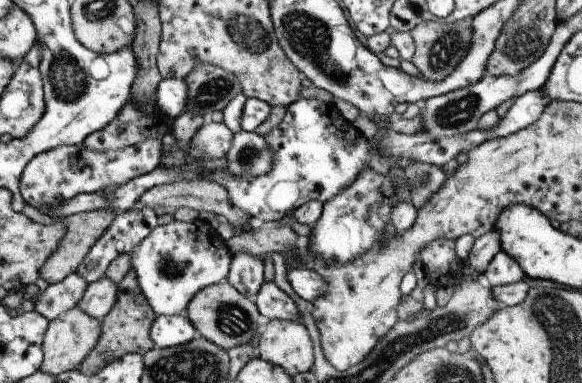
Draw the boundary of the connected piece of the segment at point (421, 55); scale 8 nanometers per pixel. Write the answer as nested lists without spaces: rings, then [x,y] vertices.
[[[472,19],[461,20],[452,24],[430,21],[413,28],[410,33],[416,49],[410,61],[421,72],[421,76],[429,82],[443,82],[461,64],[461,60],[469,54],[469,48],[471,48],[472,24]]]

